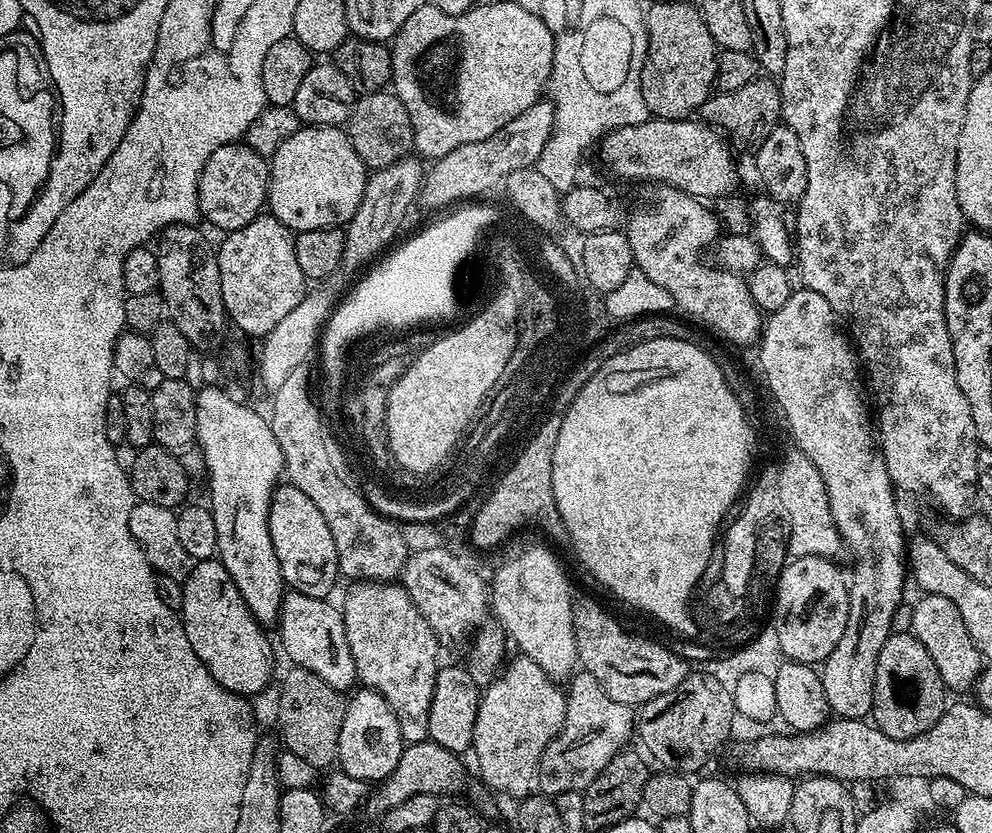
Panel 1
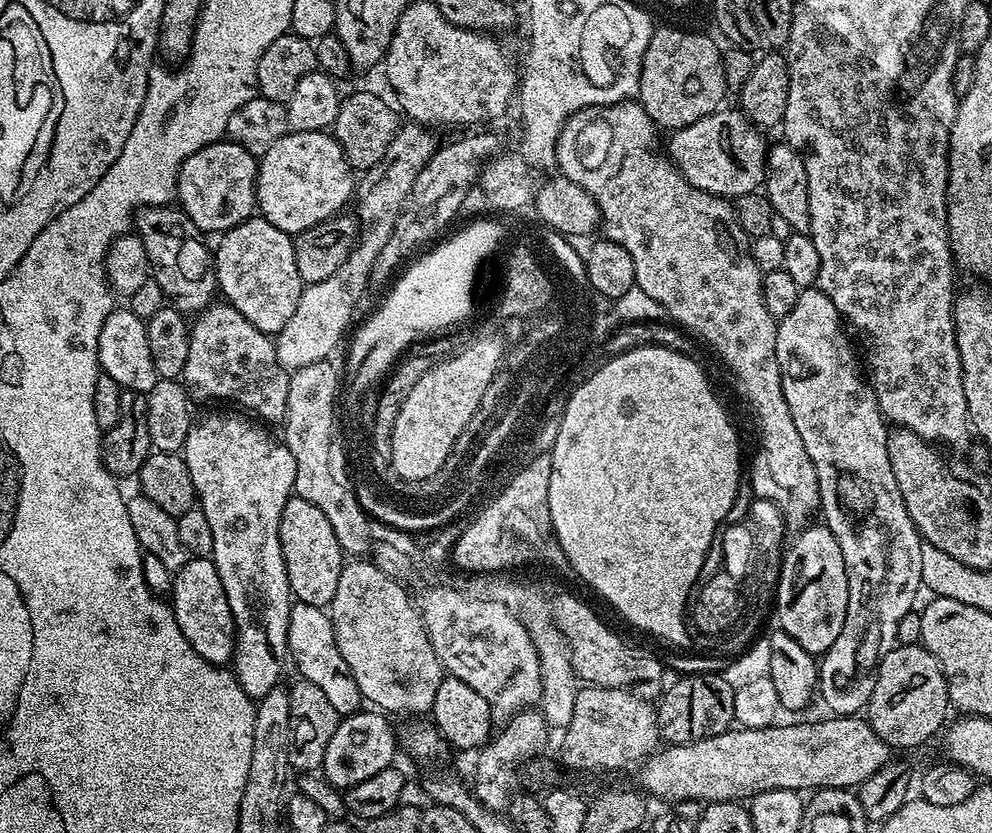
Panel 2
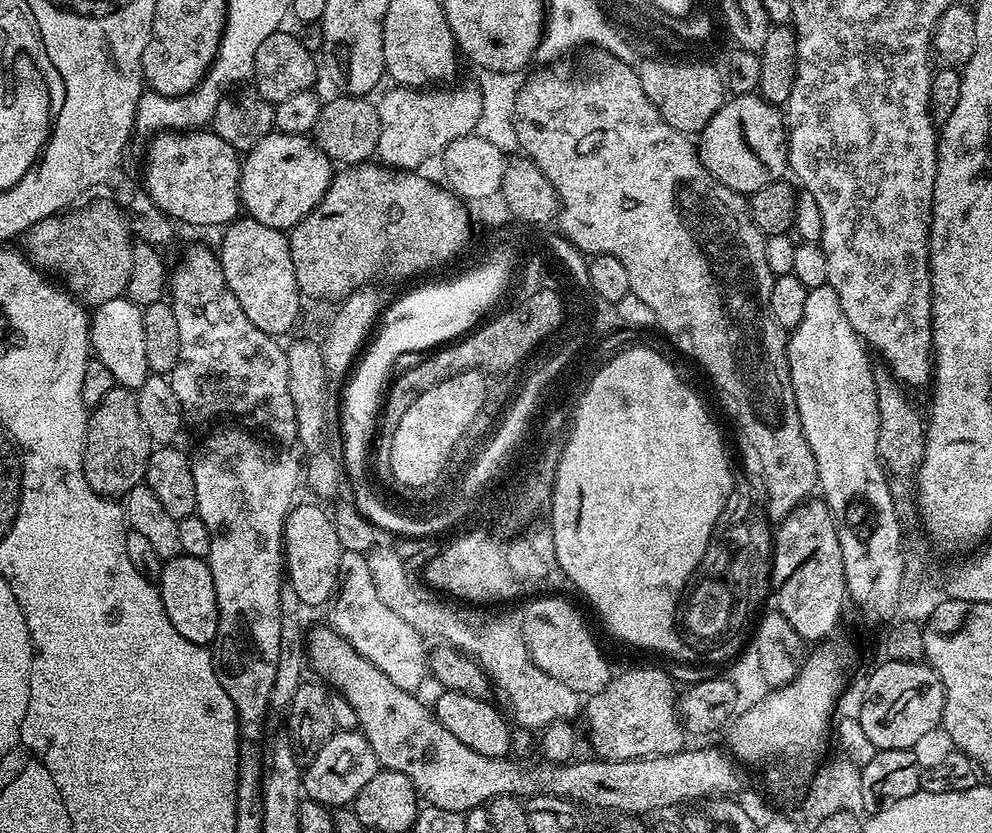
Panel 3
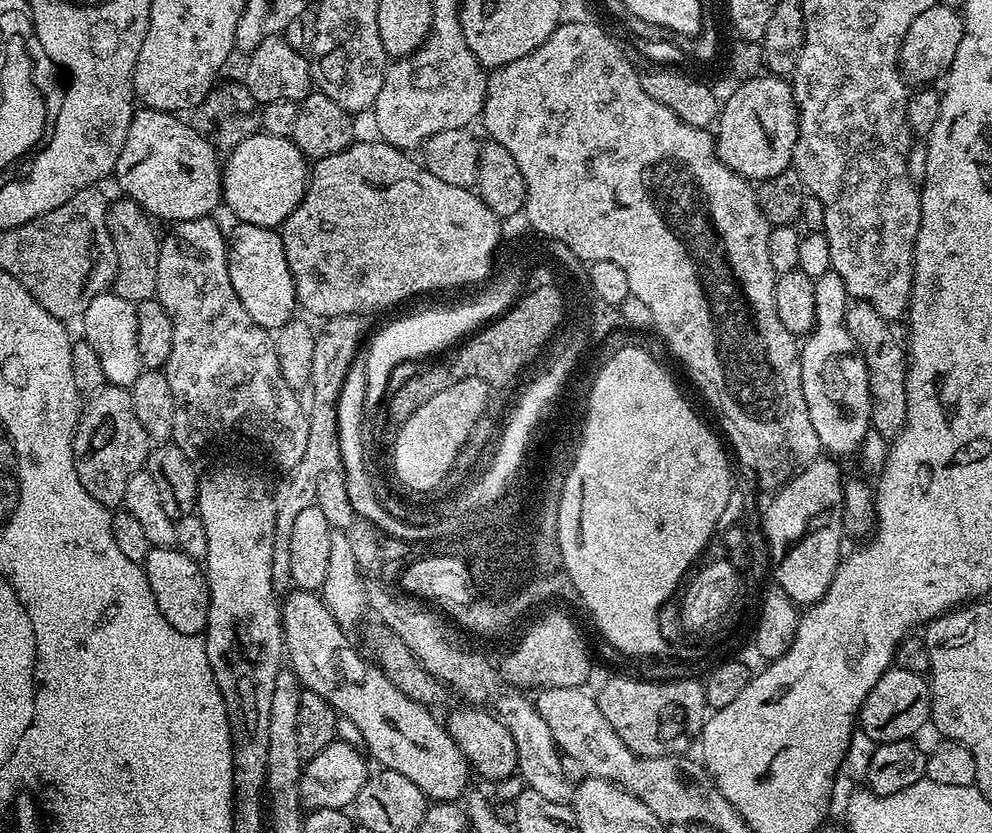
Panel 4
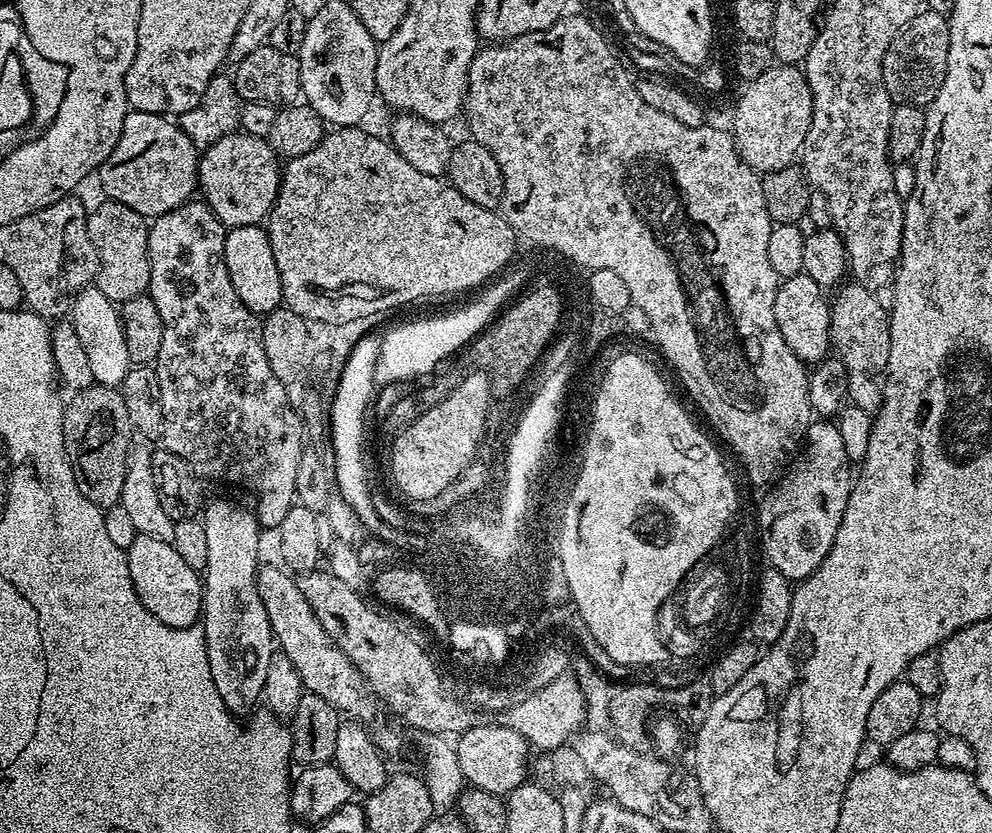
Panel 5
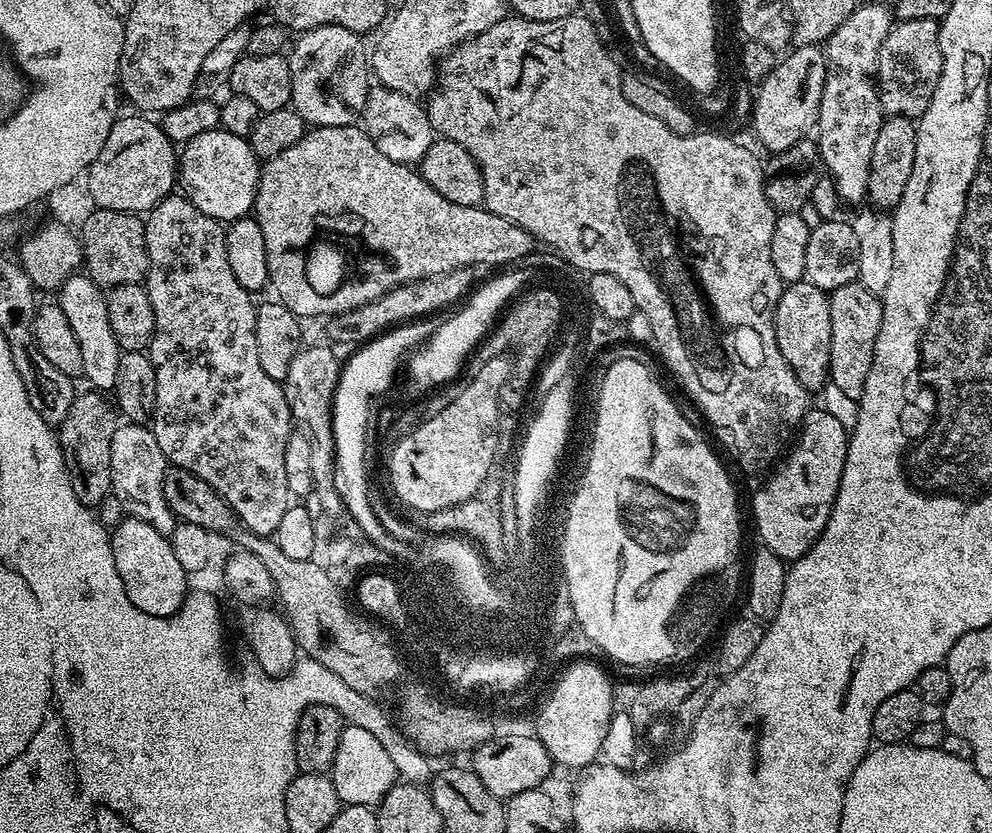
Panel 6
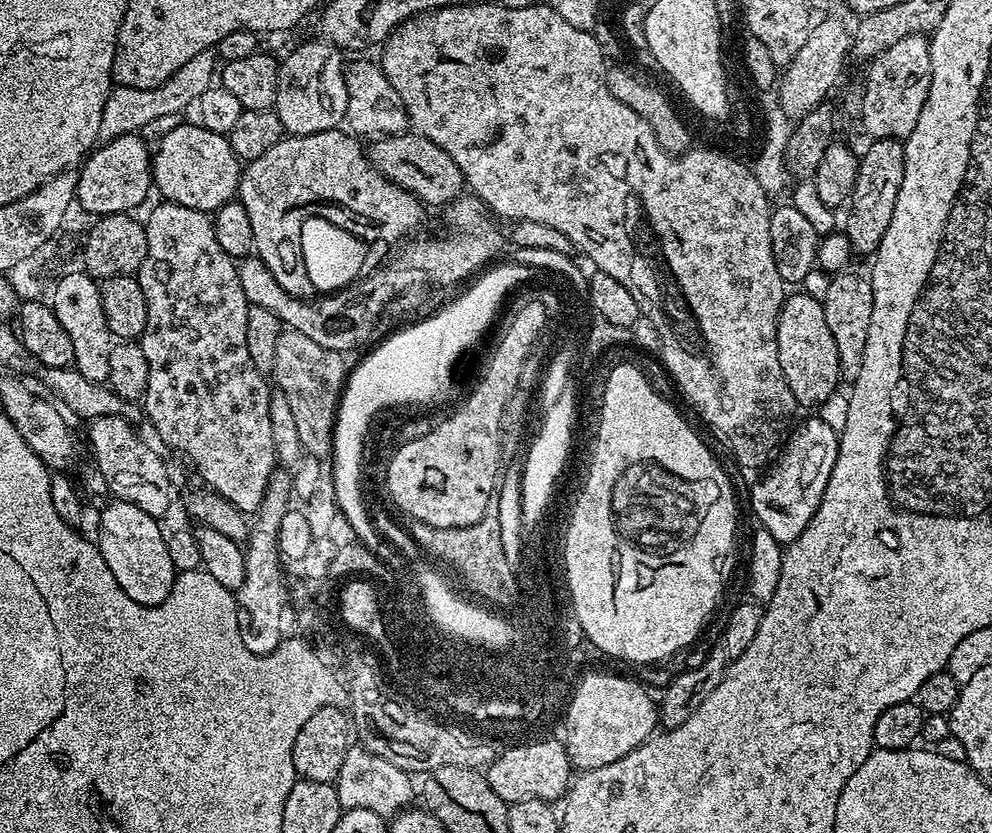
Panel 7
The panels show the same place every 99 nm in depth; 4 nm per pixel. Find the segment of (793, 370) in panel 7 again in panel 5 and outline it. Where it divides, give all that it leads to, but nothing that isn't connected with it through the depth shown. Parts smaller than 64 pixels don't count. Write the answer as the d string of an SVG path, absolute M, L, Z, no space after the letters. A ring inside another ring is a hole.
M803 271L796 276L781 279L774 298L774 322L786 338L786 346L805 365L812 366L825 359L830 352L830 318L832 310L829 297L824 297L825 289Z

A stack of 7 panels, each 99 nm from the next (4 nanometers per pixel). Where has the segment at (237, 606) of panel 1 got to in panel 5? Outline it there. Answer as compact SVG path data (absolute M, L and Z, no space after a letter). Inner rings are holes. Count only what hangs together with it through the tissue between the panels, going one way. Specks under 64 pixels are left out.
M138 534L126 551L130 582L134 582L134 590L142 606L146 606L146 610L150 610L150 614L154 614L158 622L166 622L166 626L193 627L201 619L204 611L204 586L201 573L186 566L185 560L178 555L178 550L174 550L170 540Z

